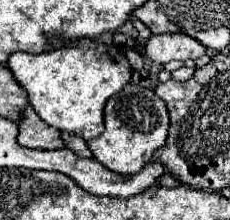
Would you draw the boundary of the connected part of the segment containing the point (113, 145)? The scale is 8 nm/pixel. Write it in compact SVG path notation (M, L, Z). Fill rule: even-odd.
M128 84L106 102L104 132L86 144L94 158L108 170L116 174L138 174L152 160L154 150L166 142L168 126L170 120L164 102L150 88Z

